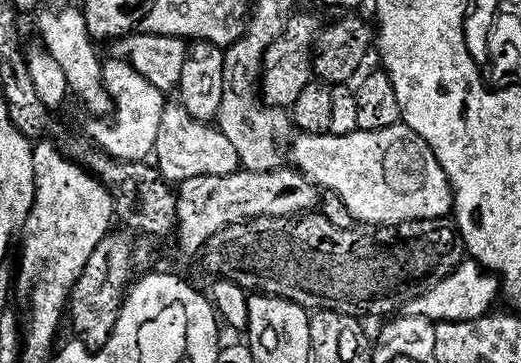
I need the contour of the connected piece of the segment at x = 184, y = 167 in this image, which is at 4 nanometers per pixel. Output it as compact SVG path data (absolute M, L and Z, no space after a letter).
M179 103L168 104L161 115L153 165L168 183L180 183L198 176L229 176L242 168L239 155L225 135L189 115Z

